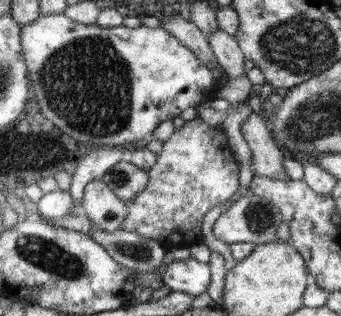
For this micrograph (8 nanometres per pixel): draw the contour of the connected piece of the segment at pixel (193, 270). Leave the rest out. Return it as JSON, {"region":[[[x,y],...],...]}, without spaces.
{"region":[[[176,259],[166,265],[163,281],[171,291],[197,297],[208,291],[211,270],[208,263],[200,263],[196,259]]]}

